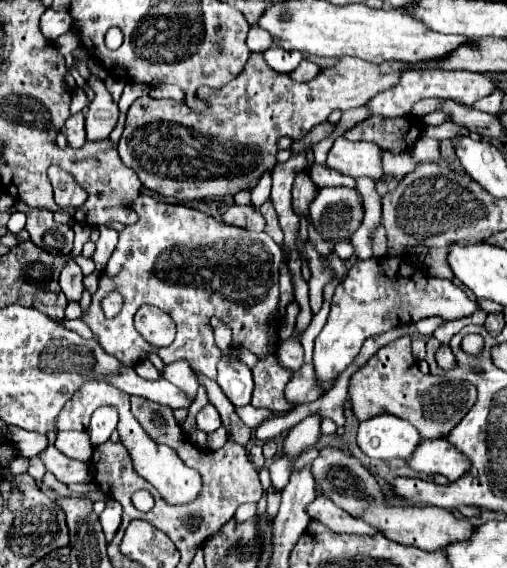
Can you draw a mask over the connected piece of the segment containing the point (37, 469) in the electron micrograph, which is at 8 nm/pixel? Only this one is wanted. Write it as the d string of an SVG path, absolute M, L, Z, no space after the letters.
M38 456L28 460L28 474L32 474L34 480L42 480L44 472L46 472L46 468L44 468L44 464L42 464L42 460Z

